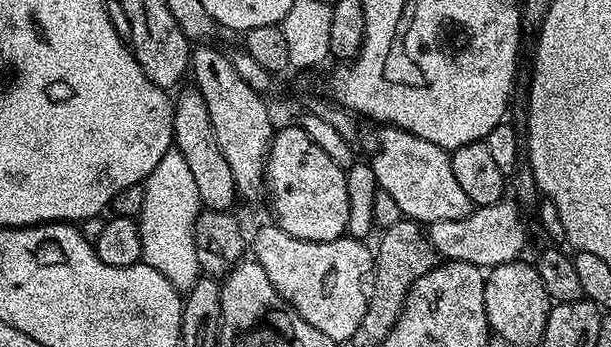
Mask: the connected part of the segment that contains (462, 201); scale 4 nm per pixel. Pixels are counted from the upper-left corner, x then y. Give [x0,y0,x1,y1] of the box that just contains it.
[370,126,473,224]

